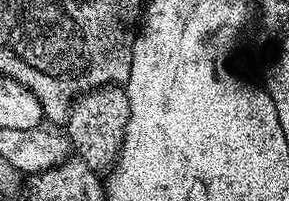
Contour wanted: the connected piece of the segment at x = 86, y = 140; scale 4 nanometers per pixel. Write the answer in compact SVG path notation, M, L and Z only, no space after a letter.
M120 85L96 87L80 96L72 104L72 111L66 120L66 138L75 158L86 161L90 169L104 173L115 164L124 144L126 125L130 121L130 101L127 90Z

